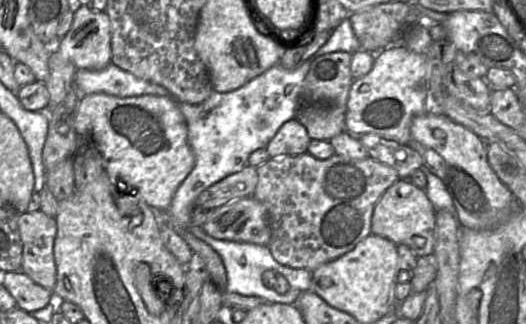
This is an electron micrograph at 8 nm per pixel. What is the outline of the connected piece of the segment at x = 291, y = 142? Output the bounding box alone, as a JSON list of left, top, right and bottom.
[265,118,311,158]

